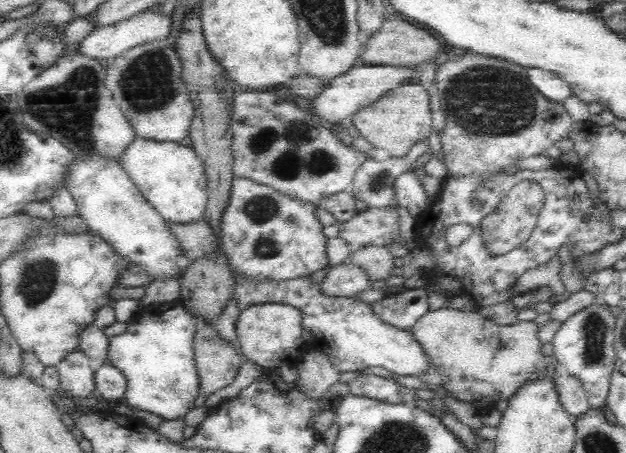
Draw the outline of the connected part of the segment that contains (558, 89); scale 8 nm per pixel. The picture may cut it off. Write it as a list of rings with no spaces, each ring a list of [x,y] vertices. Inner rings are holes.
[[[528,67],[526,74],[528,74],[530,84],[546,99],[563,102],[564,99],[573,95],[571,85],[566,83],[557,73],[538,67]]]

